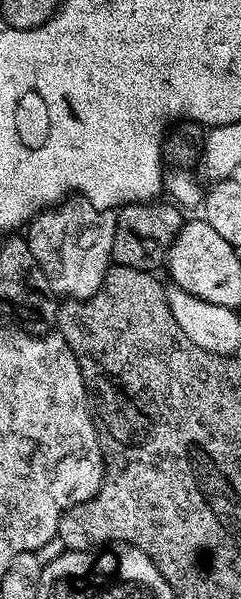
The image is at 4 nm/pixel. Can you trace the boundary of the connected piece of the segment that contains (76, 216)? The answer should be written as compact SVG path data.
M73 195L39 212L30 221L26 240L36 265L40 265L45 286L55 296L67 299L90 299L100 289L112 266L112 241L116 237L117 214L102 211L92 201Z

